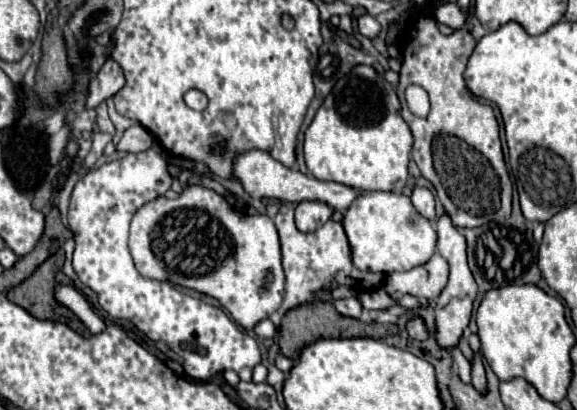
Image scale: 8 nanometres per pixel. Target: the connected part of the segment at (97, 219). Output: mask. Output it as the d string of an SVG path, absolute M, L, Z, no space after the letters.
M153 148L89 170L75 184L69 204L69 228L75 240L73 270L97 294L99 306L109 316L129 320L153 342L167 342L183 358L183 368L189 378L207 380L223 370L235 370L241 380L249 382L253 366L261 362L257 342L241 332L221 308L181 294L169 282L143 278L133 264L129 252L131 216L145 202L163 196L169 188L171 176L167 172L167 160Z

